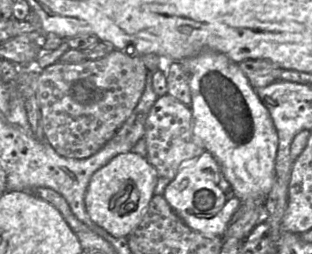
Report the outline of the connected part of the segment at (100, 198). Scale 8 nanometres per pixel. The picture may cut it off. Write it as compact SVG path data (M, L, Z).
M131 151L115 156L91 177L85 205L90 218L114 237L128 237L142 221L159 176L148 160Z

